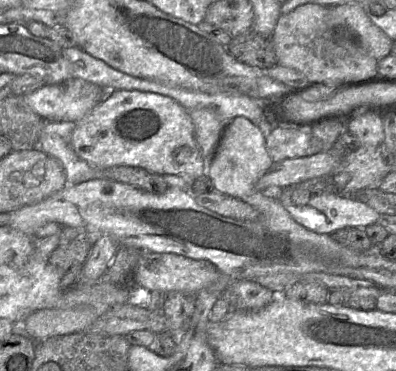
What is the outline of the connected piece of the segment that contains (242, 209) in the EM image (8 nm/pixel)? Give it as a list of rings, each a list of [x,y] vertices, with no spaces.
[[[215,189],[209,193],[196,195],[194,198],[198,205],[220,216],[250,221],[256,219],[256,209],[253,206],[221,194]]]

